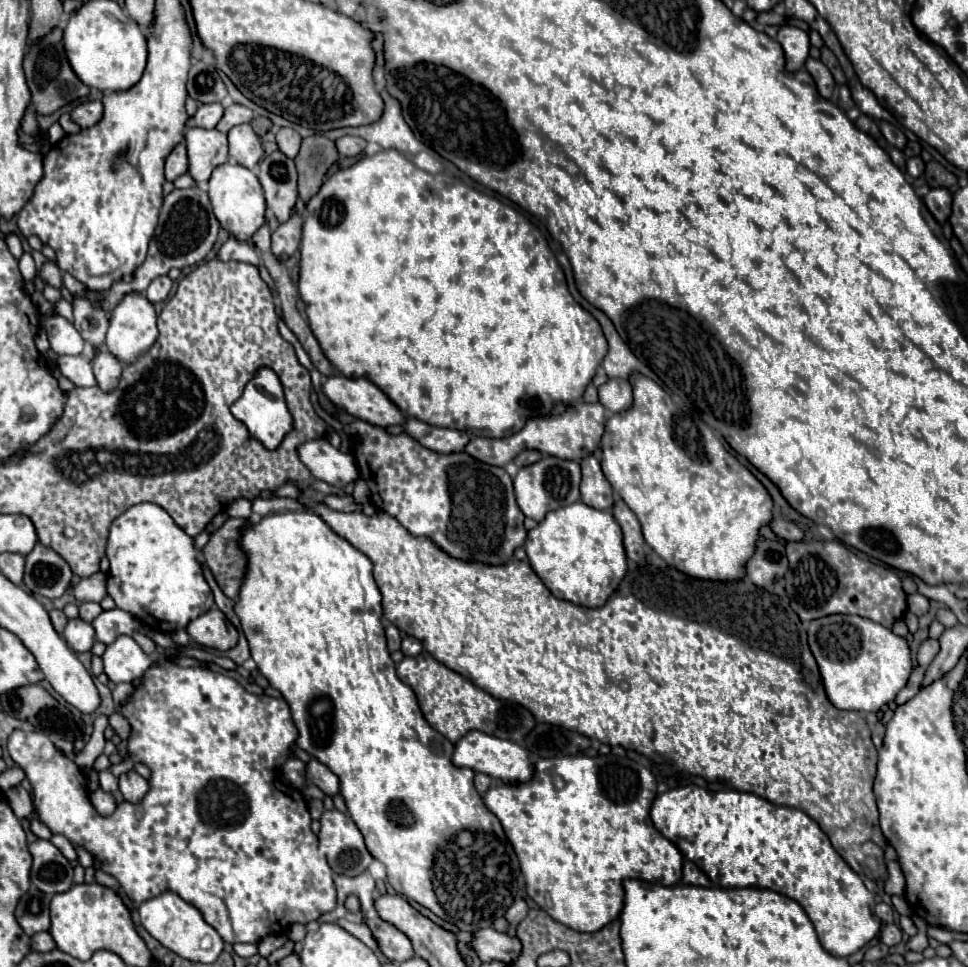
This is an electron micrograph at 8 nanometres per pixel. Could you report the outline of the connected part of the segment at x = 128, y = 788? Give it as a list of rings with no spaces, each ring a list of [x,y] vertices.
[[[134,769],[122,773],[118,779],[120,779],[120,791],[128,803],[140,803],[150,789],[148,781],[142,775],[138,775]]]

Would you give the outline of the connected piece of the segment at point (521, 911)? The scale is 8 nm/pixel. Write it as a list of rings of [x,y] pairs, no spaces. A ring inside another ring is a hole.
[[[516,899],[512,903],[512,907],[506,911],[506,919],[509,923],[508,934],[510,936],[516,935],[516,925],[526,917],[526,913],[528,913],[528,905],[526,905],[524,899]]]

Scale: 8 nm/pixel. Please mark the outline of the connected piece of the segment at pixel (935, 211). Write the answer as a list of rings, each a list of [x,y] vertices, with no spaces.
[[[930,189],[924,195],[924,203],[930,209],[930,213],[936,217],[938,223],[944,223],[950,215],[952,209],[952,195],[948,193],[948,189]]]

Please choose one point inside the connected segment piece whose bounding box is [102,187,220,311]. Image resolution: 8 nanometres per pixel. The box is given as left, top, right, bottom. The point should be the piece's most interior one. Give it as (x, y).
(187, 230)

